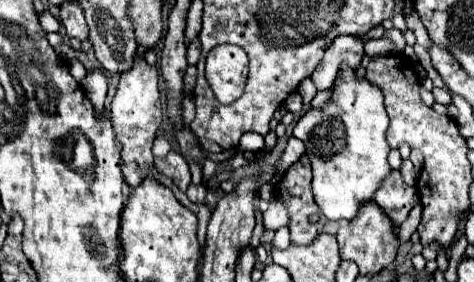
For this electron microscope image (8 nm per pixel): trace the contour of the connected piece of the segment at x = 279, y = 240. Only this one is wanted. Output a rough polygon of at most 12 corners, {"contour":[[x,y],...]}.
{"contour":[[287,226],[275,232],[272,248],[286,249],[290,245]]}

